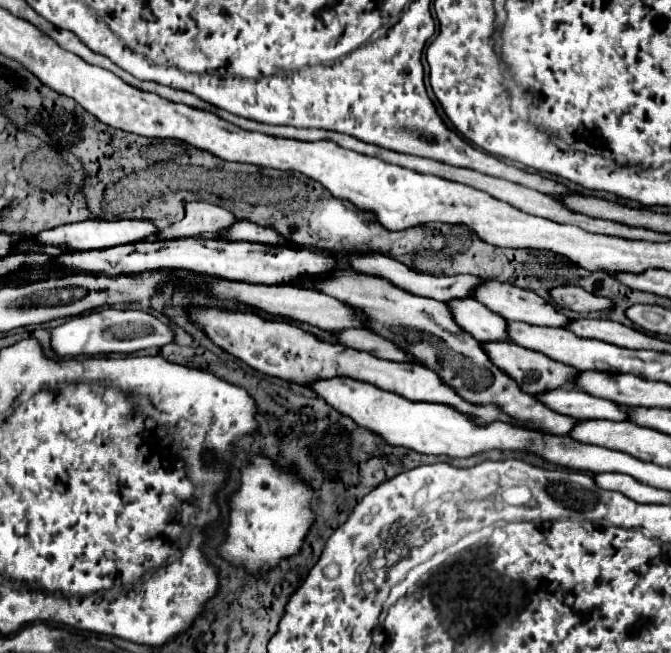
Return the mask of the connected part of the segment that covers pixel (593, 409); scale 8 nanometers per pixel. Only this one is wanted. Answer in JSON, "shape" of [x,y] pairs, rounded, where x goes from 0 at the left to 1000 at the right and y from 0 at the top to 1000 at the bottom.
{"shape":[[[830,594],[824,600],[800,603],[800,609],[809,619],[815,619],[821,628],[842,637],[866,640],[866,643],[920,643],[920,646],[937,643],[934,628],[925,625],[923,619],[902,609],[878,606],[863,594],[854,594],[854,597]]]}

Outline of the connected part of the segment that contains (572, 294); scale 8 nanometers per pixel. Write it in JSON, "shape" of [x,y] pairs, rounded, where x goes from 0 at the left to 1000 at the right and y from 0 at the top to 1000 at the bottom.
{"shape":[[[863,438],[824,441],[821,453],[836,472],[848,472],[857,478],[890,478],[890,475],[908,472],[908,459],[902,459],[896,453],[884,453]]]}

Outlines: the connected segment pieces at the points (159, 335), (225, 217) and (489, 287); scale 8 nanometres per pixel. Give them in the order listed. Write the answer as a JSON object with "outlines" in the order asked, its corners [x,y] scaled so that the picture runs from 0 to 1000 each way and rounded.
{"outlines":[[[[171,472],[139,475],[130,484],[115,484],[85,502],[76,502],[73,515],[76,515],[76,536],[85,542],[85,548],[97,548],[97,545],[115,548],[121,542],[127,545],[198,542],[204,536],[246,530],[258,524],[258,508],[225,481],[207,475],[171,475]]],[[[285,309],[276,322],[279,328],[268,340],[250,343],[244,337],[232,337],[237,354],[228,366],[241,369],[294,361],[303,355],[329,355],[329,349],[341,349],[341,343],[353,337],[341,322],[306,309]]],[[[723,429],[705,453],[729,475],[747,481],[753,490],[818,502],[845,502],[845,496],[851,496],[851,490],[842,481],[830,478],[821,462],[791,444],[776,444],[762,435]]]]}

